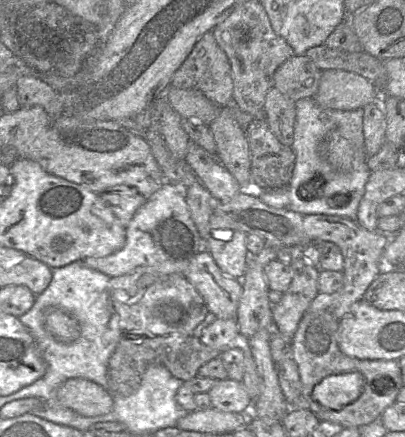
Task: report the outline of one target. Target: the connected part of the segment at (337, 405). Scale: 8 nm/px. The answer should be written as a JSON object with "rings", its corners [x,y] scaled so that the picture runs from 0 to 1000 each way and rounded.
{"rings":[[[886,851],[825,856],[798,865],[773,890],[773,911],[798,931],[840,938],[879,915],[896,892],[899,865]]]}

